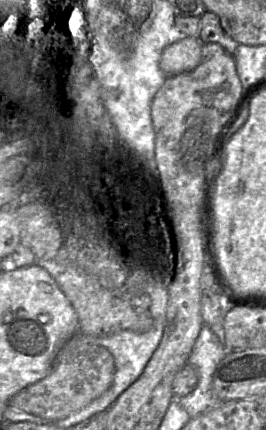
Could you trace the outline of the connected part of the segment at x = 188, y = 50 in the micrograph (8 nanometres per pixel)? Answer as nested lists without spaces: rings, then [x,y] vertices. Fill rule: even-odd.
[[[186,36],[167,46],[161,55],[160,69],[166,77],[190,72],[201,62],[203,43],[198,36]]]

